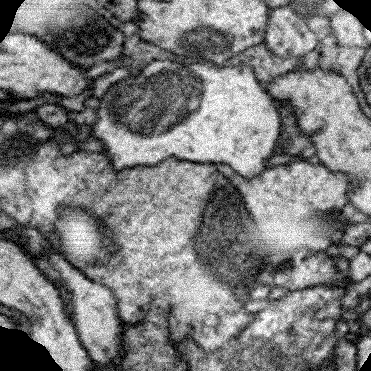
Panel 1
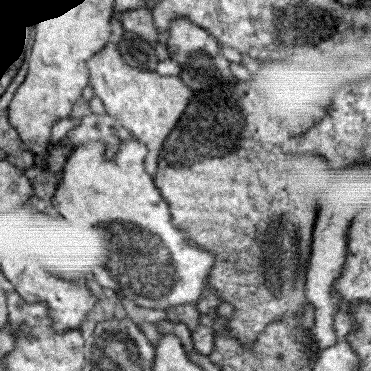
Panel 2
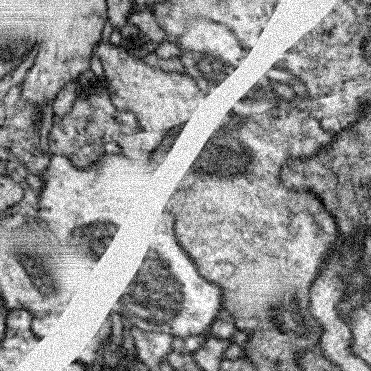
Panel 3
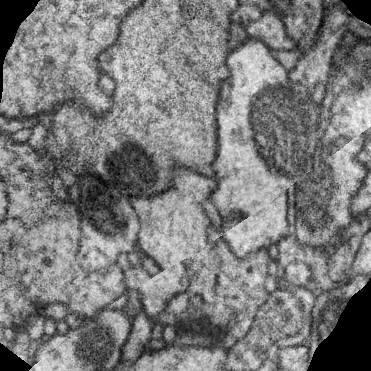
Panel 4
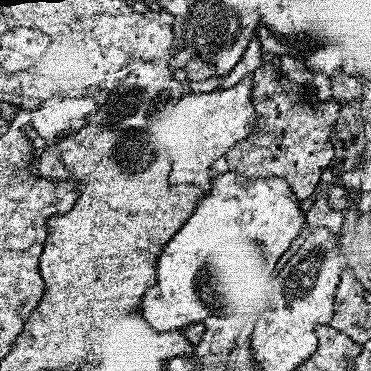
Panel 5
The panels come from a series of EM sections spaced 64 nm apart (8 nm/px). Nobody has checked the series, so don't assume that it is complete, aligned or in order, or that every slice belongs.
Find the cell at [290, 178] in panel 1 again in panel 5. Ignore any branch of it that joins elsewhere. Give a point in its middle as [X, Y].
[204, 126]

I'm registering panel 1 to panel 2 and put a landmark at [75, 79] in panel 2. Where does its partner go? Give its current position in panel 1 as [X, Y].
[334, 154]

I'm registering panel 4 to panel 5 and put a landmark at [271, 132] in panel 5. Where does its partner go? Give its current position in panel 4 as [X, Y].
[203, 279]

